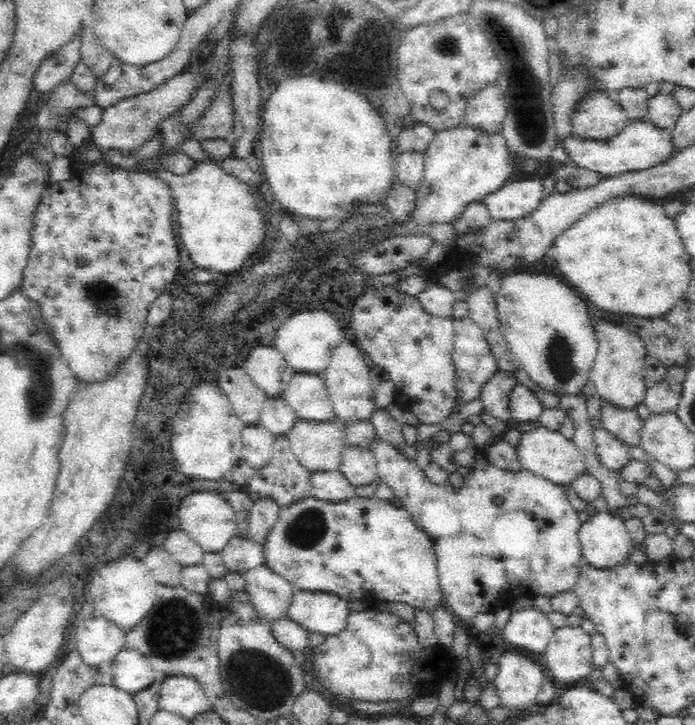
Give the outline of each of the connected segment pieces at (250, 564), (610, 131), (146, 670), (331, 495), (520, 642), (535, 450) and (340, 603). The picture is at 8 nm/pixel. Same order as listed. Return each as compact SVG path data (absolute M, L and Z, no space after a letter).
M232 537L220 553L228 569L242 574L265 562L262 550L244 537Z
M605 91L594 93L577 104L576 112L571 116L572 133L582 138L604 140L620 133L630 122L626 113L618 107L612 94Z
M130 647L120 648L107 667L111 668L113 685L132 693L146 688L156 674L149 658Z
M338 470L311 474L311 496L316 500L342 502L355 496L354 489Z
M531 609L529 611L512 614L509 622L505 628L502 629L502 634L504 634L504 640L506 640L510 646L514 646L509 647L511 651L524 652L524 654L530 654L530 656L542 656L542 654L546 652L554 629L547 615Z
M544 426L526 431L522 440L517 444L517 449L523 469L527 469L536 476L547 478L556 484L568 484L585 473L583 457L572 440L560 432L550 430Z
M296 590L289 615L309 632L329 637L347 630L350 602L332 592Z

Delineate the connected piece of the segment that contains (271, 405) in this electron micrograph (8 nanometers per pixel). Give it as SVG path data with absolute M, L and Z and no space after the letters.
M282 397L267 398L263 404L258 424L275 436L285 435L294 426L297 419Z

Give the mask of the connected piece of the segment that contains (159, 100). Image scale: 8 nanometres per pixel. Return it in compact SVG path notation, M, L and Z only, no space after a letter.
M186 69L178 75L171 76L156 88L126 96L114 104L103 107L102 118L96 128L91 132L91 138L99 150L108 151L111 148L126 152L136 152L150 144L160 134L161 124L178 108L186 102L192 86L195 86L197 76L195 69L190 72Z

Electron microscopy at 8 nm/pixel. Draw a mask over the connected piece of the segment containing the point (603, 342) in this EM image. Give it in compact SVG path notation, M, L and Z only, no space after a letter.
M595 322L598 353L594 365L589 370L590 381L596 387L596 393L610 407L627 411L642 404L647 387L644 379L644 358L647 355L644 344L638 335L630 330L612 324L612 322Z

